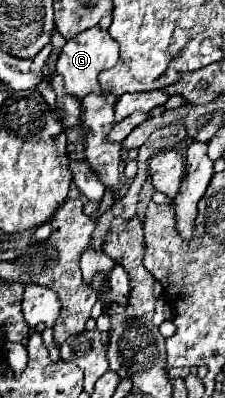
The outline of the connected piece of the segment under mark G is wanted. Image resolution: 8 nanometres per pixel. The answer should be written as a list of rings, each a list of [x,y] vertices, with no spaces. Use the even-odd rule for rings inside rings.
[[[91,27],[79,35],[75,35],[73,39],[69,39],[59,55],[57,61],[57,73],[65,79],[65,89],[67,93],[71,93],[77,99],[83,99],[89,93],[99,93],[103,95],[103,91],[99,89],[99,73],[103,69],[109,69],[111,65],[115,65],[119,57],[119,45],[117,41],[111,39],[111,35],[101,29],[101,27]]]

